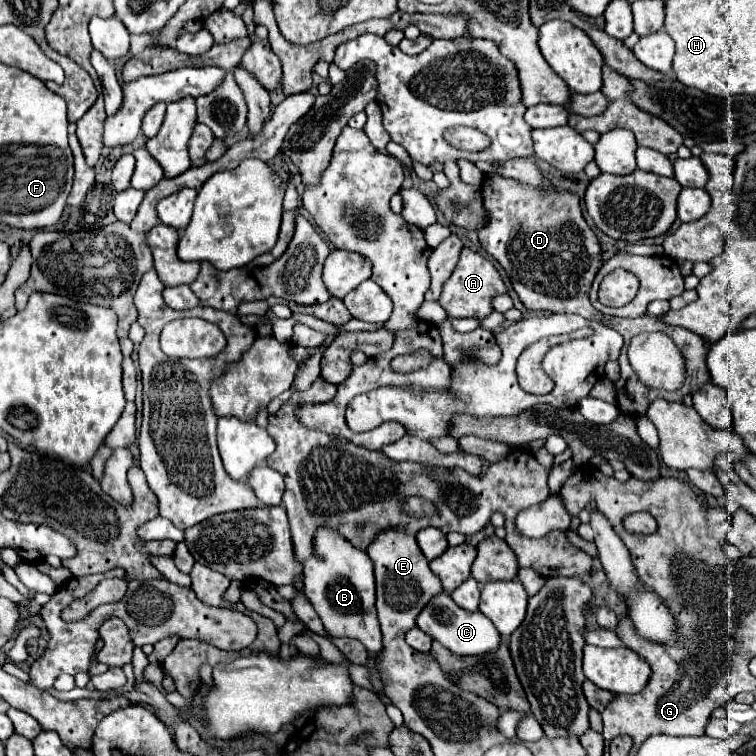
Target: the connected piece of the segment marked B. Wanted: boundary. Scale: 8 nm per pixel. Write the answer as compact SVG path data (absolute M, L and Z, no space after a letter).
M318 528L314 532L314 556L304 564L304 594L320 616L324 630L332 636L348 636L360 640L374 656L382 648L380 624L376 616L374 566L364 550L354 548L334 528Z

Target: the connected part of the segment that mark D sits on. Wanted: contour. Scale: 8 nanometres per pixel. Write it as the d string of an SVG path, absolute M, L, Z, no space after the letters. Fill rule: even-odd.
M492 174L490 180L482 186L482 204L488 216L488 222L478 228L478 240L484 246L484 250L498 260L498 264L508 272L514 290L518 292L520 300L528 310L548 310L558 314L580 314L584 318L598 320L624 338L624 348L620 352L620 368L622 376L618 382L618 408L624 414L646 414L648 404L654 398L666 398L666 400L682 400L686 394L696 392L704 382L708 382L710 374L706 368L706 352L708 344L698 338L698 334L666 326L662 320L654 316L640 316L640 318L612 318L604 316L600 312L594 312L589 300L589 288L594 278L602 268L602 250L596 234L586 224L582 212L580 212L580 198L572 192L560 192L556 188L538 190L528 184L520 184L512 178L496 176ZM582 264L586 264L586 271L582 275ZM640 332L666 332L674 344L680 348L684 360L686 360L686 380L684 384L674 392L658 392L654 388L644 386L636 372L632 370L626 350L630 344L630 338Z

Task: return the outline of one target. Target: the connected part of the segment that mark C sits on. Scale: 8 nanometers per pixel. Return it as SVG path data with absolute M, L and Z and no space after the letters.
M442 592L438 596L434 596L420 612L420 616L416 618L416 624L428 632L434 640L438 640L440 644L444 644L448 650L460 654L460 656L472 656L472 654L484 654L488 650L498 648L500 644L500 634L494 628L494 624L482 614L482 612L468 612L464 608L460 608L450 594Z

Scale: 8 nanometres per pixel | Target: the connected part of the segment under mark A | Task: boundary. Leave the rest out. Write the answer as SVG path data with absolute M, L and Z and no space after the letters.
M462 248L460 260L456 264L456 270L452 276L446 280L442 296L440 296L440 306L448 312L452 318L486 318L492 312L490 300L498 294L506 294L506 284L502 282L498 270L494 264L484 258L478 252L472 252L470 248Z

